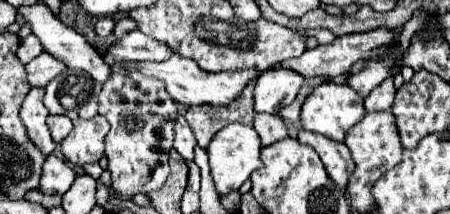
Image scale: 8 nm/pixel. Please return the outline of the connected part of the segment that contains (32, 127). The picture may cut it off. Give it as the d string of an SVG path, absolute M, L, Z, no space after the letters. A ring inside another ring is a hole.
M33 88L25 100L23 100L23 106L21 106L21 120L27 128L27 134L29 134L29 140L33 140L33 144L45 154L53 154L53 150L57 148L57 144L53 142L51 134L49 134L49 128L45 124L49 112L47 108L43 106L43 94L45 90L43 88Z

